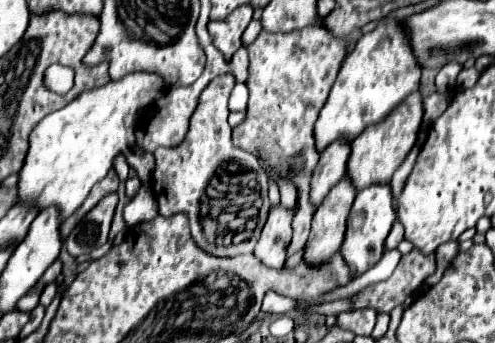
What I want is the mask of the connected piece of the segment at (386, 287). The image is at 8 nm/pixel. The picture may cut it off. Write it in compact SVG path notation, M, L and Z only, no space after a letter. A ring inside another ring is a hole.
M413 248L409 254L401 256L399 266L389 280L367 286L355 296L355 308L377 308L379 312L391 312L395 306L403 304L407 296L417 292L435 268L435 254L421 254L421 250Z

